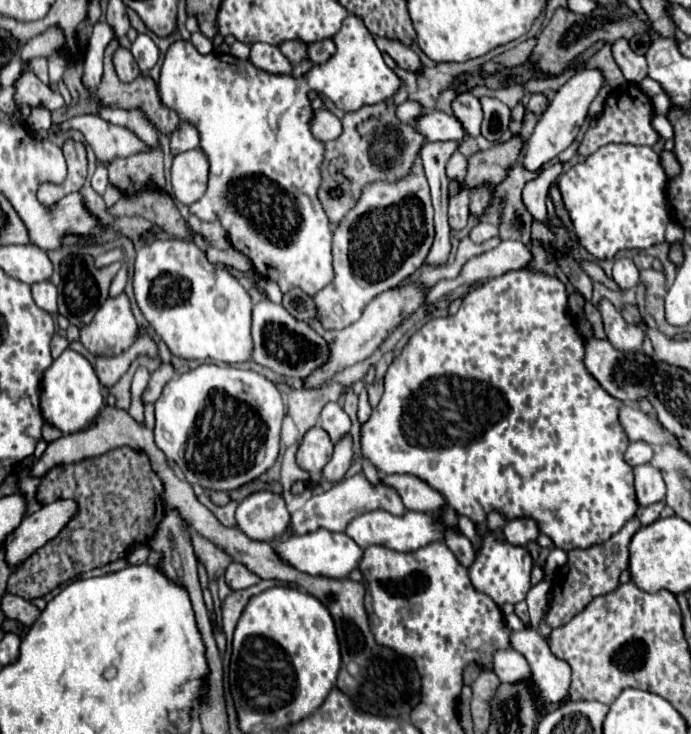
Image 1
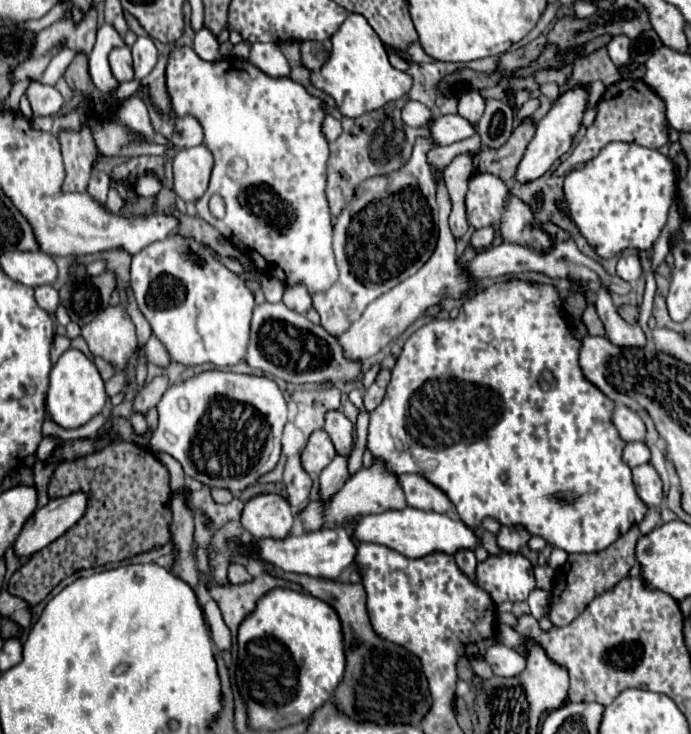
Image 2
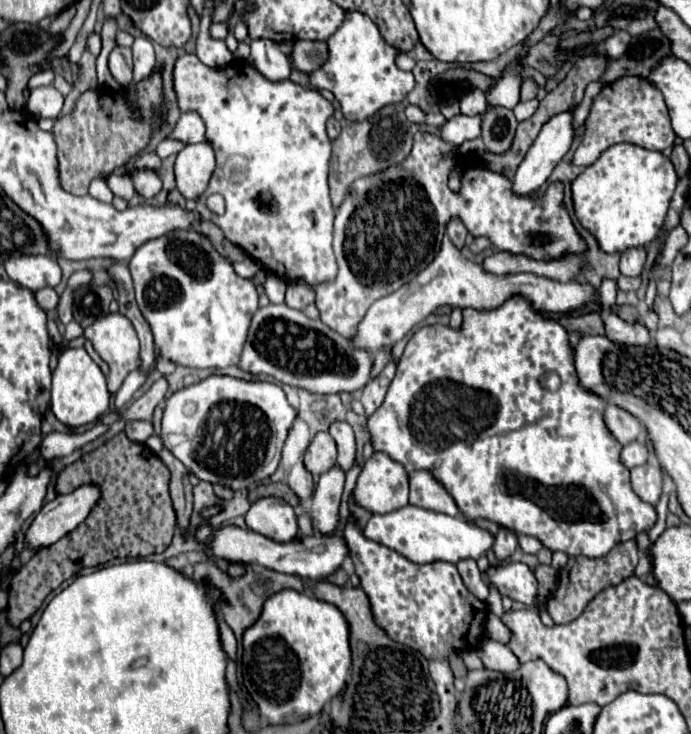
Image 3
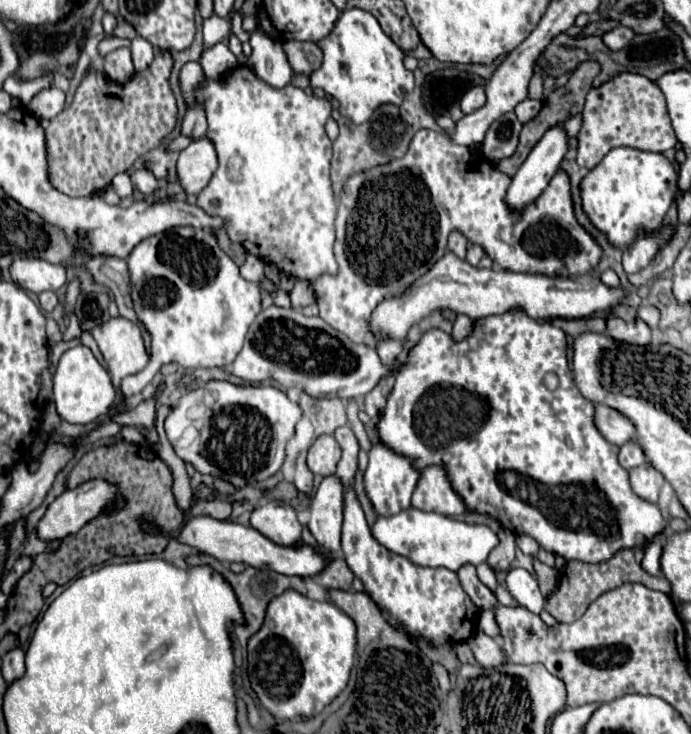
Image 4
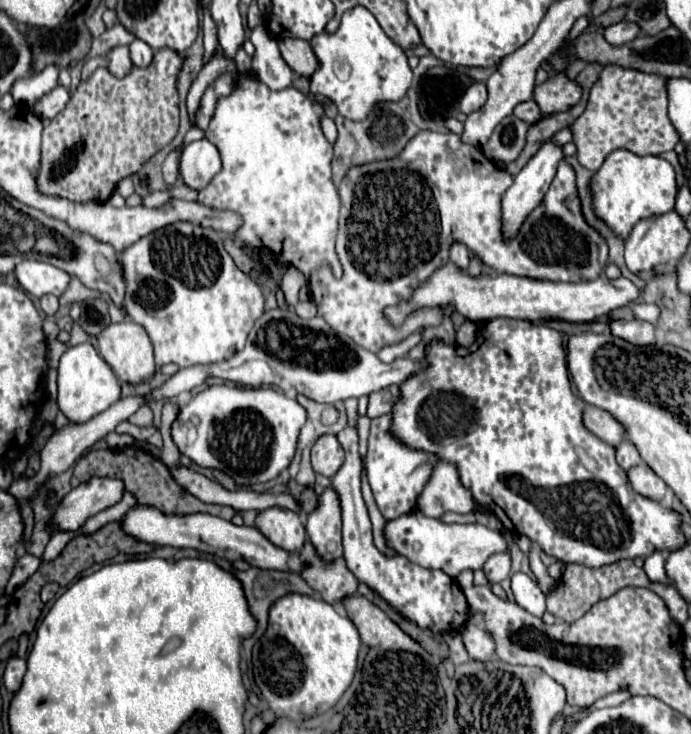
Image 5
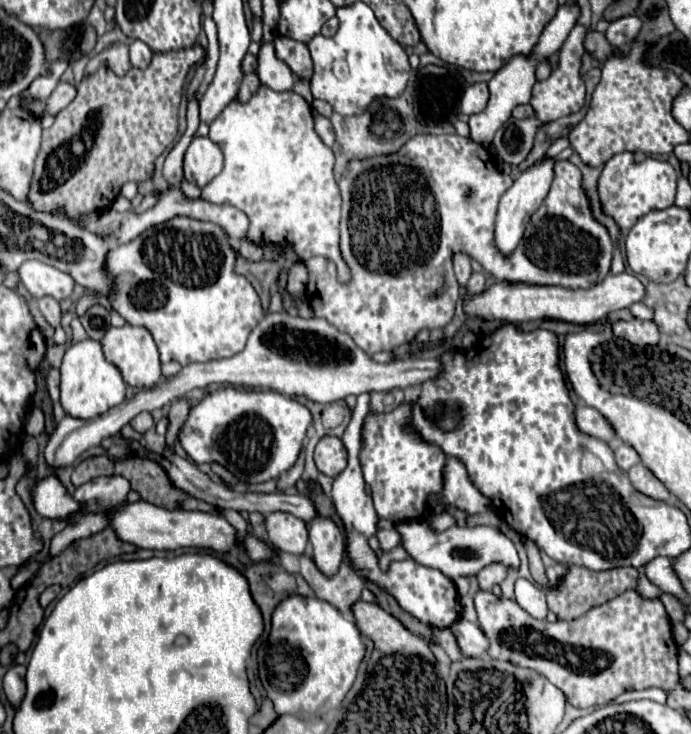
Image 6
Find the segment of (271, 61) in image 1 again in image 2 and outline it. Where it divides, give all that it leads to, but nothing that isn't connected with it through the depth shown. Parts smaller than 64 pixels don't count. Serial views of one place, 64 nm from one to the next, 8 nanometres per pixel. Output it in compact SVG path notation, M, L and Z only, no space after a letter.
M256 42L250 46L250 62L264 74L290 74L290 66L278 44Z

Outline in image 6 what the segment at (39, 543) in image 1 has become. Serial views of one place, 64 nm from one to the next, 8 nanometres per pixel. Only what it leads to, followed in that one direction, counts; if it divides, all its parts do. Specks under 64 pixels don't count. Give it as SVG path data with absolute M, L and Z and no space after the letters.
M102 476L76 488L72 496L86 504L86 512L104 512L110 506L126 502L128 492L130 482L124 476Z

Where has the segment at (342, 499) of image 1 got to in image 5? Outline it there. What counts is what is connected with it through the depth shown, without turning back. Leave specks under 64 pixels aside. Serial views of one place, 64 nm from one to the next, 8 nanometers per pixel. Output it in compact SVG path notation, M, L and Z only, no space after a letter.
M392 414L372 418L370 438L368 438L368 452L364 456L368 484L374 492L374 500L378 504L378 510L382 512L382 516L386 520L394 520L398 516L404 516L404 514L412 512L412 508L414 510L418 508L416 498L420 496L420 492L428 484L428 480L434 472L434 466L440 462L440 458L436 454L406 446L402 440L398 440L392 434L390 428L392 428Z

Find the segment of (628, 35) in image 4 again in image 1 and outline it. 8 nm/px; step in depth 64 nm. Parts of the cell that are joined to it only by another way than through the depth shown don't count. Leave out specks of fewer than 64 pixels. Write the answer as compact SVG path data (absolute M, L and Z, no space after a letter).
M620 38L612 44L612 56L616 60L616 64L620 66L624 78L628 82L640 82L646 78L646 58L644 56L636 56L630 46L628 46L628 40Z

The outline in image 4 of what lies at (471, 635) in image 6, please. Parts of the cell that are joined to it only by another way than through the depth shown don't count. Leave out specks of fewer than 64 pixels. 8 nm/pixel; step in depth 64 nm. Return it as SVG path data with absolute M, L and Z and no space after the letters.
M476 630L466 642L468 642L468 646L470 646L470 650L472 650L472 654L474 654L478 664L490 668L490 666L506 662L504 654L500 652L498 642L494 638L486 636L482 630Z

